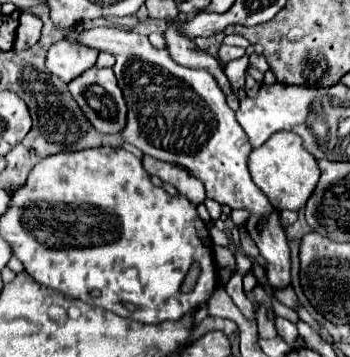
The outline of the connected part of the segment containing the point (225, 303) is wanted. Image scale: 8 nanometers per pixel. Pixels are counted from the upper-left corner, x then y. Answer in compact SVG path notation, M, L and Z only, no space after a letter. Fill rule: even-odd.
M222 285L214 289L207 305L209 315L232 319L234 323L238 323L238 329L242 335L242 321L248 321L248 319L238 311L238 307L234 305L234 301L230 299L230 295L226 293L226 289Z

